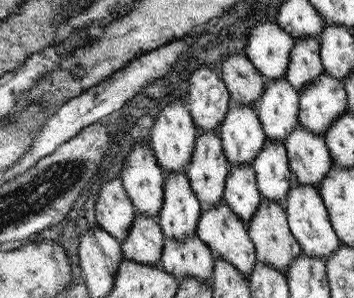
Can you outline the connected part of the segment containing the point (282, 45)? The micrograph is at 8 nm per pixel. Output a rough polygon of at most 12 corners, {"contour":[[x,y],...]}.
{"contour":[[277,22],[251,28],[245,56],[265,80],[289,70],[295,40]]}

